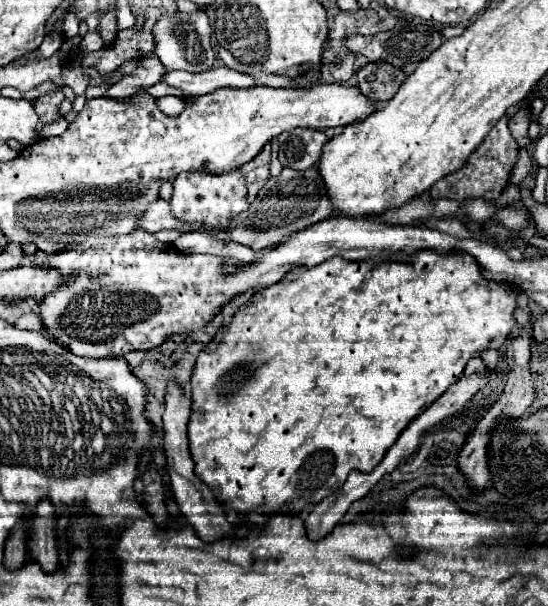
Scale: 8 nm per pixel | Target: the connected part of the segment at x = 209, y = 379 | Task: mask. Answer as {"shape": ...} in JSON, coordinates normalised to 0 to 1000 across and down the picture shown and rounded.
{"shape":[[[765,414],[765,421],[754,421],[750,434],[695,434],[695,437],[681,437],[681,434],[633,434],[630,427],[597,427],[589,431],[582,441],[546,441],[546,447],[531,447],[531,454],[520,454],[520,460],[513,460],[509,467],[484,474],[476,480],[469,480],[458,497],[443,507],[436,507],[436,513],[425,520],[422,533],[414,540],[407,540],[389,559],[385,566],[363,583],[359,589],[359,602],[356,612],[349,619],[349,655],[352,655],[352,672],[349,672],[349,695],[345,695],[345,708],[341,708],[341,721],[345,721],[345,744],[349,744],[349,757],[356,764],[356,784],[363,784],[363,790],[370,790],[370,797],[389,810],[392,823],[403,830],[422,830],[422,827],[440,827],[440,850],[454,850],[454,847],[473,847],[473,850],[502,850],[509,843],[516,843],[516,850],[546,850],[553,843],[557,833],[578,833],[582,827],[589,827],[597,817],[608,817],[611,810],[619,810],[619,804],[626,804],[637,777],[651,774],[659,781],[673,781],[681,777],[681,771],[699,757],[703,744],[724,728],[724,721],[732,718],[732,711],[776,675],[783,672],[790,662],[797,662],[819,639],[823,632],[834,632],[838,622],[845,619],[845,609],[852,602],[852,596],[867,586],[874,586],[885,576],[911,576],[922,569],[925,556],[932,553],[932,546],[940,543],[940,526],[936,526],[936,513],[943,507],[943,480],[932,470],[922,467],[903,467],[903,464],[889,464],[878,457],[874,437],[867,434],[867,427],[859,421],[838,421],[838,417],[819,417],[819,421],[805,421],[794,414]]]}

